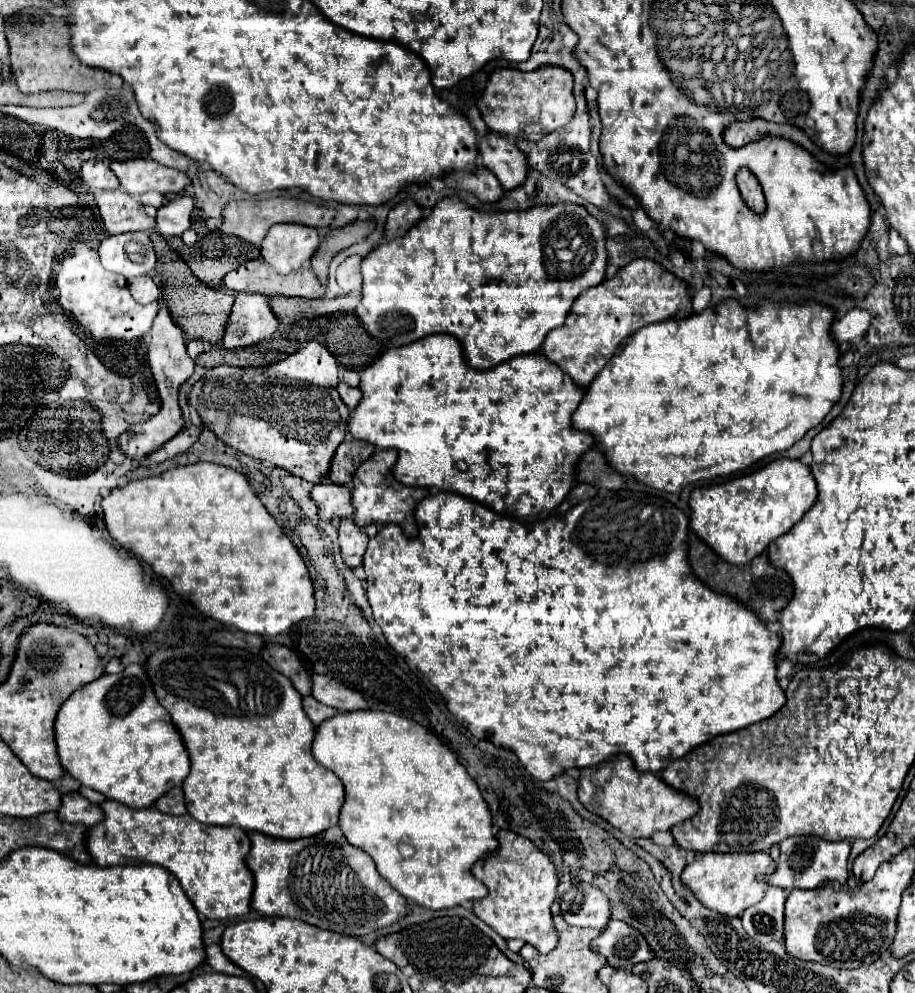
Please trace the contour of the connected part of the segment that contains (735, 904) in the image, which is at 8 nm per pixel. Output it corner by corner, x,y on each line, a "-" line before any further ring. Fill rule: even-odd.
698,852
694,862
688,864
682,872
682,882
698,896
698,900
726,916
740,916
748,906
762,900
766,892
766,880
763,875
770,875
776,864
765,852

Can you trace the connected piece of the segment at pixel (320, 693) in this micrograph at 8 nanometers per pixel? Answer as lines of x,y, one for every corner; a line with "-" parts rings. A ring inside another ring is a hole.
314,674
312,684
314,684
312,696
326,706
332,706
340,712
354,712
354,710
366,710
368,708
366,700
362,698
360,692
356,692
356,690
336,682
336,680

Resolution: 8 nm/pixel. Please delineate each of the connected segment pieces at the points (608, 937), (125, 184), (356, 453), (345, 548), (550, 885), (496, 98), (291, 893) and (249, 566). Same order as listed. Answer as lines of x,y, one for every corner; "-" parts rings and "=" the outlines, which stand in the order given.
610,920
602,934
592,940
590,948
616,968
632,968
638,962
656,958
656,952
648,946
646,938
622,920
=
136,158
126,162
112,162
110,168
118,176
120,186
130,196
142,196
152,190
160,194
178,194
190,184
190,178
184,172
166,168
154,160
=
356,438
344,440
332,458
332,472
328,480
332,480
334,484
350,484
356,472
356,466
368,460
372,452
374,452
374,446
368,442
360,442
=
342,518
338,526
338,542
342,550
342,558
350,568
358,568
362,564
362,556
366,552
368,542
378,534
378,526
356,526
352,518
=
500,830
496,838
500,842
498,850
480,860
472,870
474,876
482,880
490,890
486,898
474,902
474,914
502,938
520,938
536,946
540,952
548,954
558,946
558,932
554,928
550,912
558,886
556,866
532,840
516,832
=
540,66
532,72
500,68
490,76
484,94
478,100
478,110
492,132
538,142
572,120
576,110
572,74
560,66
=
338,826
320,832
318,836
300,838
300,840
280,840
266,834
250,834
252,848
246,856
246,864
254,874
254,894
252,894
252,908
260,916
286,916
296,918
306,924
340,932
346,936
366,936
380,928
392,926
394,922
412,914
412,906
400,896
376,870
374,860
354,848
344,838
=
196,462
196,464
188,464
188,466
176,466
172,470
162,472
160,476
150,476
144,480
136,480
130,482
124,488
116,488
110,492
108,498
102,500
102,508
104,508
104,522
106,528
110,532
110,536
122,546
132,550
138,558
142,558
146,564
150,564
156,572
158,578
166,578
174,592
178,592
180,596
188,598
190,602
194,602
194,606
204,612
206,616
228,624
228,626
236,626
242,632
250,632
250,634
260,634
260,636
278,636
286,630
290,630
294,624
298,624
300,620
308,620
314,616
316,612
316,600
314,600
314,586
312,586
312,578
308,574
308,566
302,558
302,554
298,552
298,548
292,544
292,540
282,532
280,524
276,522
276,518
264,508
264,504
260,502
260,498
256,496
256,492
252,490
248,478
244,474
240,474
234,468
226,468
220,464
212,464
212,462

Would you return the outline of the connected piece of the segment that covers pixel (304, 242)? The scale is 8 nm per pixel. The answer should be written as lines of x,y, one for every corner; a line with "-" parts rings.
276,224
262,242
262,258
278,272
290,274
304,268
320,244
316,228
302,224

